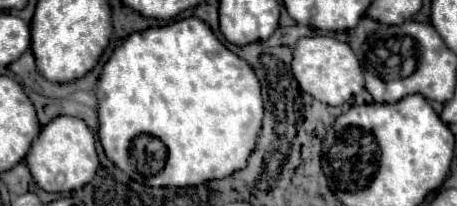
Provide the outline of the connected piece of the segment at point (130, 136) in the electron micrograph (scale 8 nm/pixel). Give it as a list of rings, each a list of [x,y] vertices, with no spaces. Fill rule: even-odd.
[[[185,18],[169,26],[131,34],[115,48],[109,62],[103,66],[97,86],[97,102],[99,142],[105,156],[131,180],[145,186],[183,188],[231,176],[235,170],[245,168],[263,120],[263,98],[255,72],[245,60],[229,52],[199,18]],[[143,136],[157,138],[165,146],[165,164],[155,174],[151,166],[155,158],[149,156],[149,152],[143,152],[143,142],[139,142]]]

